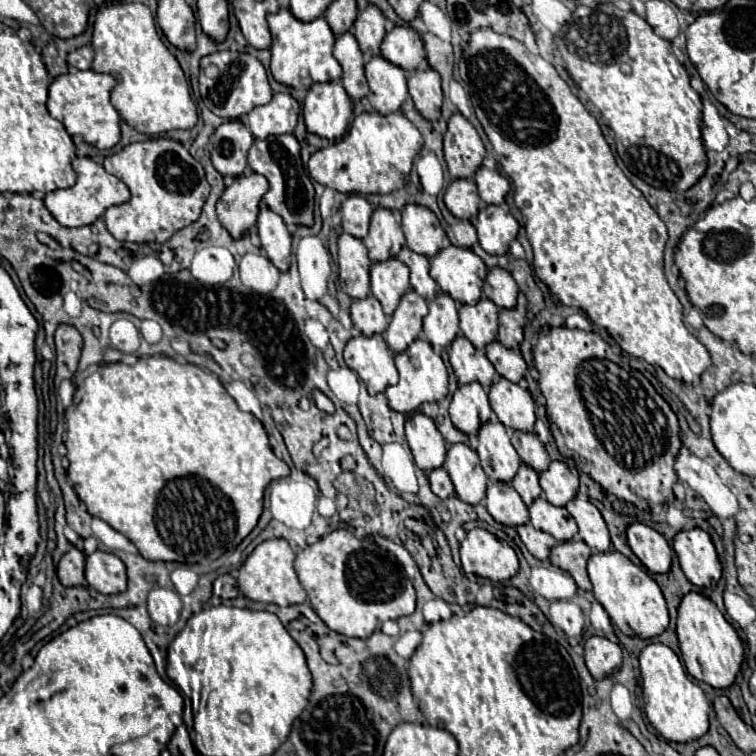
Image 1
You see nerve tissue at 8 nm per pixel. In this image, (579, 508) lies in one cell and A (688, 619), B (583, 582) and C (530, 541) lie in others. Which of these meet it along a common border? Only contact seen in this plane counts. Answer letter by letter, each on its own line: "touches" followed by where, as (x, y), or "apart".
A: apart
B: touches (585, 543)
C: apart

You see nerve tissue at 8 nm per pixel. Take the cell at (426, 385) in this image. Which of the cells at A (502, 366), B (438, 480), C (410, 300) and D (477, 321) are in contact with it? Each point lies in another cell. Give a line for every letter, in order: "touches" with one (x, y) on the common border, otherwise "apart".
A: apart
B: apart
C: touches (406, 348)
D: apart

